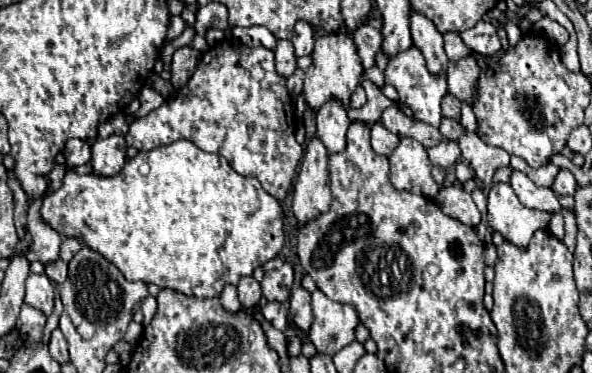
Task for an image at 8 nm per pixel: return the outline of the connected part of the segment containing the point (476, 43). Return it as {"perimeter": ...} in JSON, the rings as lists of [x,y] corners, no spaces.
{"perimeter":[[[479,21],[473,29],[463,31],[461,39],[471,51],[481,53],[481,55],[495,55],[503,49],[501,39],[497,35],[497,29],[489,21]]]}

